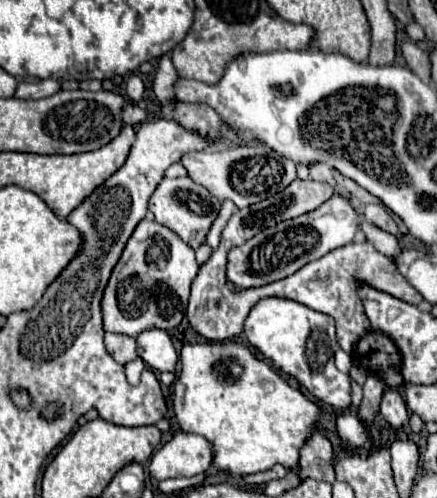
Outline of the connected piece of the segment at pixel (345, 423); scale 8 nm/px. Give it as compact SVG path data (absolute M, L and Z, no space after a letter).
M343 412L341 416L337 416L335 426L337 426L339 438L345 444L349 444L349 446L363 446L365 444L367 432L365 432L363 424L355 416L351 416L349 412Z

